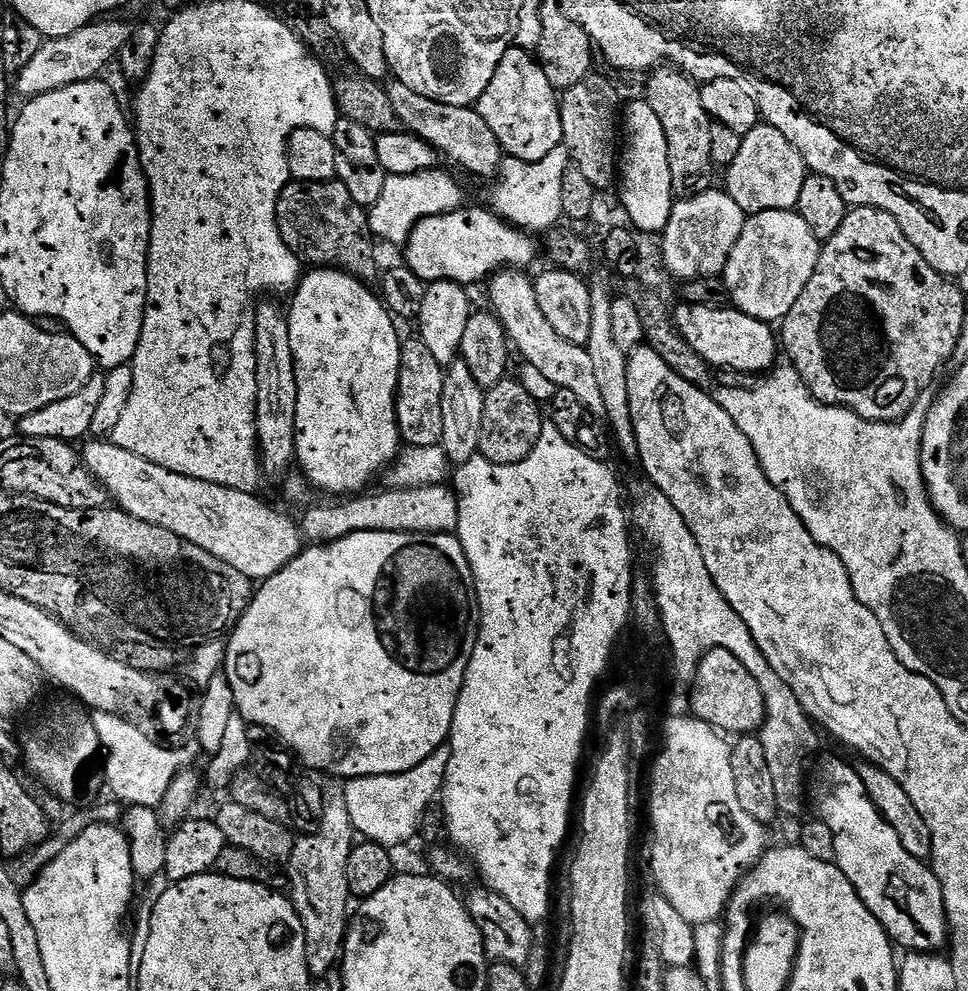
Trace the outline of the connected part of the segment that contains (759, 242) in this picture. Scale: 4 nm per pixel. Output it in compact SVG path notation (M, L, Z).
M770 210L757 216L748 216L744 222L742 238L730 250L722 279L728 290L731 303L739 312L750 314L750 318L769 322L783 321L794 302L802 298L806 282L814 274L820 257L821 241L806 226L799 211Z

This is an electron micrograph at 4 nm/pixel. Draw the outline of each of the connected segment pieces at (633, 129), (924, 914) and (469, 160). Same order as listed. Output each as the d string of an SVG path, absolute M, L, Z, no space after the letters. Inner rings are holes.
M647 99L627 101L622 112L622 159L618 164L618 189L620 188L620 200L628 211L631 227L637 233L656 232L663 233L670 222L674 193L672 179L670 178L670 154L666 142L666 130L662 130L662 122L658 114L654 114L654 106L648 104Z
M824 760L820 764L820 773L816 776L816 808L819 819L826 826L830 826L830 834L834 834L834 848L836 850L835 863L850 878L856 893L866 902L870 914L882 922L886 934L893 945L900 944L912 954L936 952L939 948L947 949L948 918L944 909L944 895L942 886L938 882L936 873L925 861L919 860L902 846L898 834L884 820L882 814L874 806L874 802L867 796L862 779L856 773L855 767L844 760Z
M399 82L387 85L388 97L398 114L401 125L420 140L425 140L437 153L449 156L460 168L473 172L476 176L495 177L501 171L506 160L506 153L494 130L486 126L486 118L475 107L463 108L426 98L410 86Z

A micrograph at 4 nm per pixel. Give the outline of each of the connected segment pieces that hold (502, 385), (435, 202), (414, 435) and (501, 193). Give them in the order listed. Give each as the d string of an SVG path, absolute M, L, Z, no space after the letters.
M505 378L484 393L479 455L495 464L517 464L525 460L534 446L538 446L538 438L546 422L545 413L544 416L540 413L540 404L528 393L527 386L512 379Z
M440 171L419 172L409 176L389 176L382 190L382 198L378 198L378 202L368 212L373 237L380 239L381 236L388 244L403 246L408 243L412 228L420 220L457 211L465 203L464 192L454 177Z
M413 338L413 340L405 339L400 350L400 381L398 382L398 390L396 391L396 417L398 418L398 426L400 427L400 435L405 445L421 448L422 446L434 446L440 444L442 438L442 402L444 401L444 373L445 365L438 362L438 358L434 358L434 354L430 354L430 350L426 350L423 340Z
M563 147L555 148L550 154L546 154L546 158L533 164L526 160L509 159L495 181L496 189L493 190L490 201L492 211L509 223L515 224L517 228L525 229L532 234L544 234L549 228L557 227L564 216L562 178L565 167L566 152Z

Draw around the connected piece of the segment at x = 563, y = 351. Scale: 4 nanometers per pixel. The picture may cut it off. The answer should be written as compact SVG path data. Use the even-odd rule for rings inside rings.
M501 270L491 277L487 285L488 296L492 299L491 311L496 313L502 322L511 345L520 351L520 356L541 376L549 380L556 390L570 390L578 402L593 416L604 416L602 394L598 390L598 381L594 375L594 365L590 363L587 347L574 342L566 342L550 322L546 322L546 314L538 307L538 294L533 277L524 270Z

